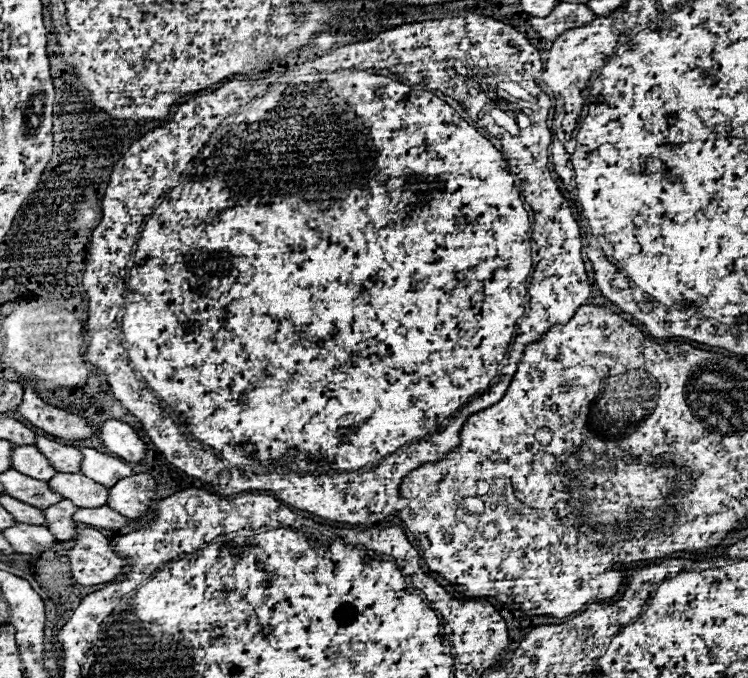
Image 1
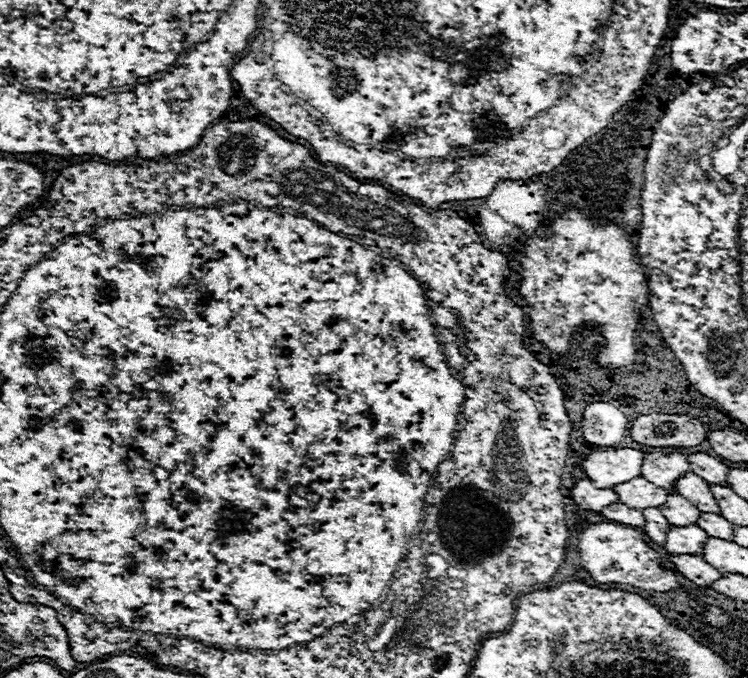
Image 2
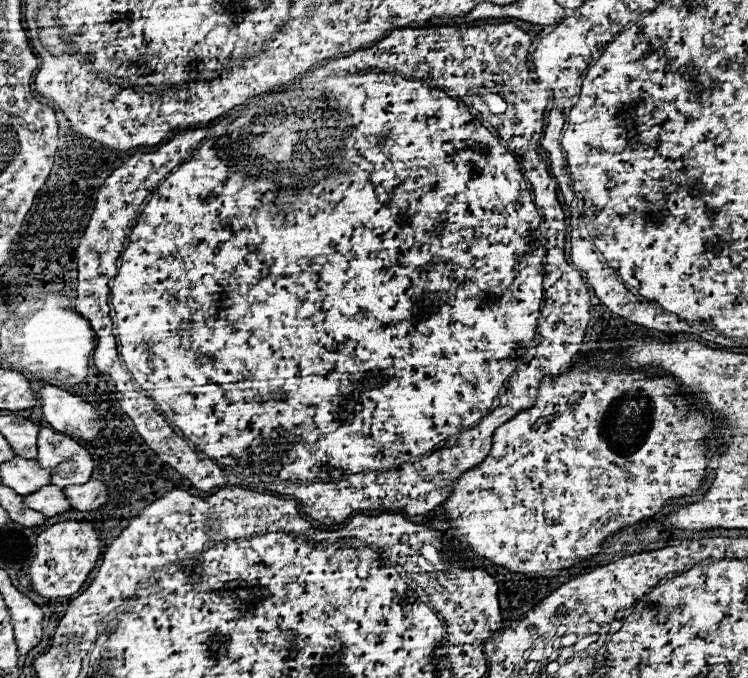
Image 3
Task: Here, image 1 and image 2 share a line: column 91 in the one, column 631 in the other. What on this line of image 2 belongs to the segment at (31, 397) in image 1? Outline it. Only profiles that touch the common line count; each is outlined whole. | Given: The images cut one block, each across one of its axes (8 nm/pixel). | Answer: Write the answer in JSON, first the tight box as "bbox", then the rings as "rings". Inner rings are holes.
{"bbox":[630,414,706,446],"rings":[[[644,414],[630,426],[634,442],[644,446],[698,446],[706,440],[704,424],[686,414]]]}

